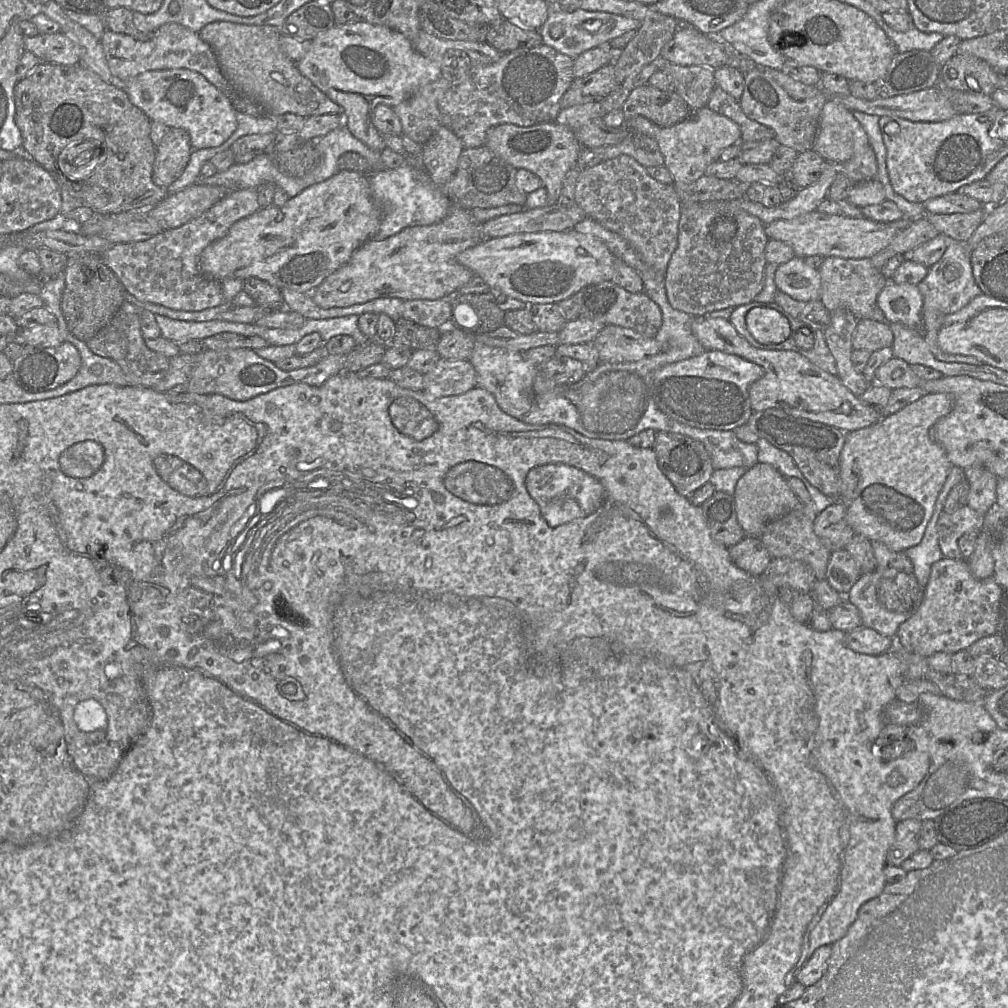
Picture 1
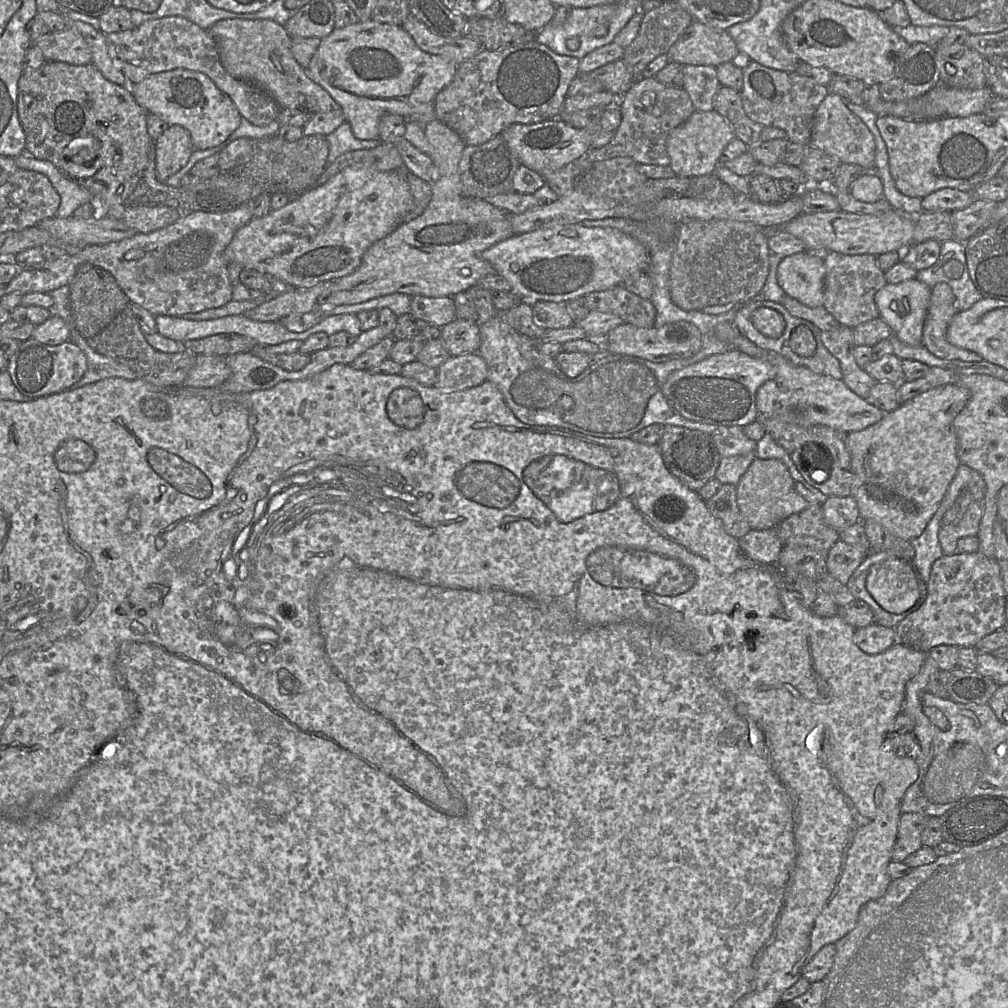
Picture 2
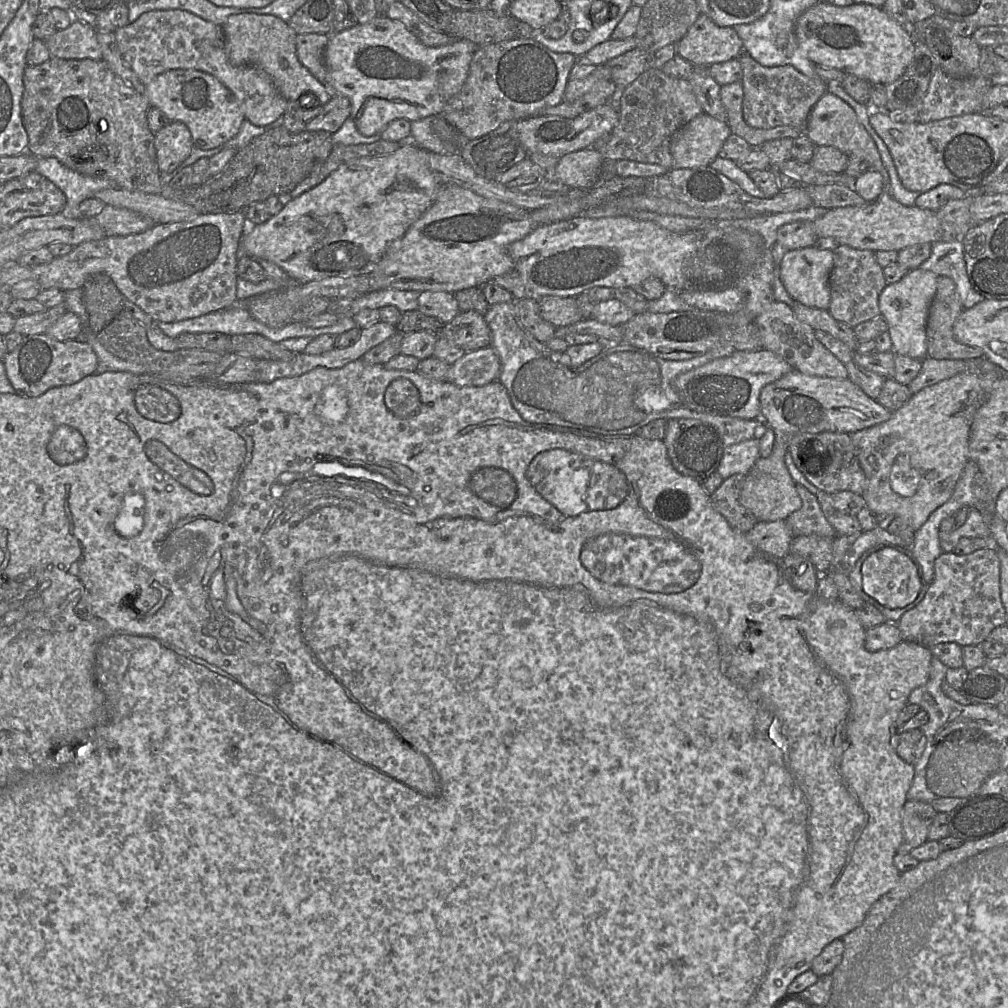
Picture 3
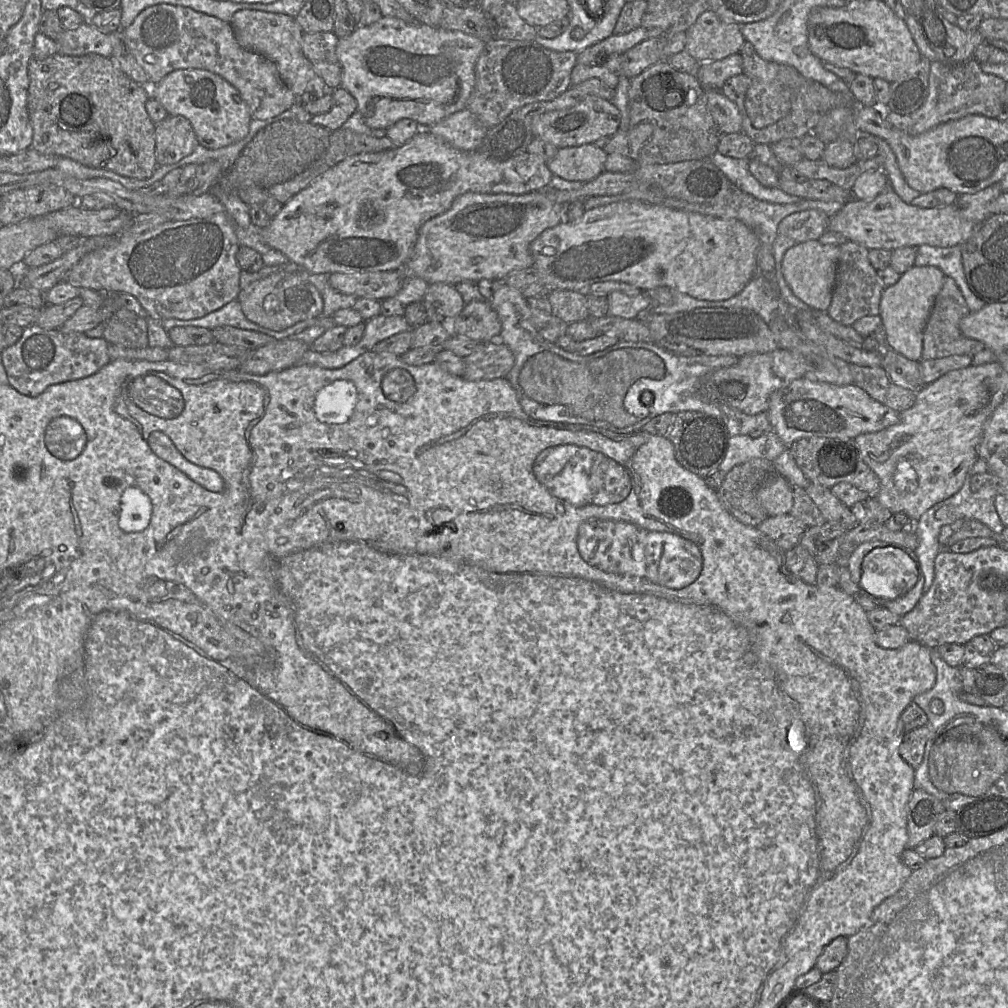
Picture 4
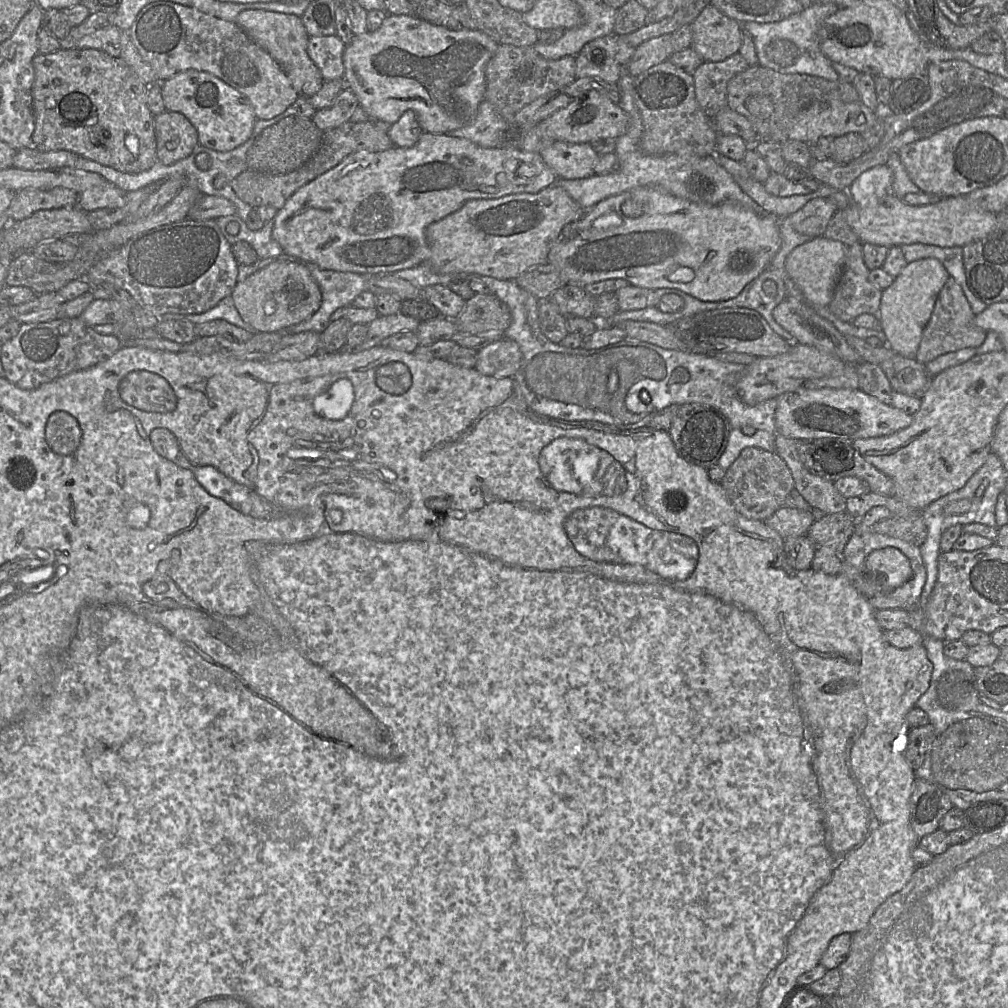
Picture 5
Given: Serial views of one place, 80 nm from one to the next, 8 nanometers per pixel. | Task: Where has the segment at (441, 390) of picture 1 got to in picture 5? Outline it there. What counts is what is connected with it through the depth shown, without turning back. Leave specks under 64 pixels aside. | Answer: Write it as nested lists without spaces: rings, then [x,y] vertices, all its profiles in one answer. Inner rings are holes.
[[[500,339],[477,352],[475,369],[483,375],[495,378],[512,377],[522,362],[518,344],[510,339]]]

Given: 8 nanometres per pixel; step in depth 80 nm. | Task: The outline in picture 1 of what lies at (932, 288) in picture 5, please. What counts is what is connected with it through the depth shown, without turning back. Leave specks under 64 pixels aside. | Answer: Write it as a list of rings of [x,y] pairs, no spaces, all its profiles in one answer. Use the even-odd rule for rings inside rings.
[[[888,282],[877,297],[877,306],[887,323],[922,327],[923,296],[916,285]]]

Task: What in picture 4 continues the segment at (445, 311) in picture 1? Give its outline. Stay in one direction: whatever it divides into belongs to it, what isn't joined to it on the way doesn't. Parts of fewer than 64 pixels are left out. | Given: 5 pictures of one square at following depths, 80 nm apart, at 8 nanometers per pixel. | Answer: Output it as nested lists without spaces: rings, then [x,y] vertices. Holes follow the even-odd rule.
[[[442,282],[429,284],[423,300],[432,305],[444,320],[453,320],[465,306],[454,285]]]

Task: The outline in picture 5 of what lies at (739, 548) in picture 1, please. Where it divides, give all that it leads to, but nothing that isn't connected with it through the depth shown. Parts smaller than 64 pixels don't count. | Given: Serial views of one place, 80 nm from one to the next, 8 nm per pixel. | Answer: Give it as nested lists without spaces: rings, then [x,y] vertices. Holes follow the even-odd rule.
[[[782,506],[764,522],[783,538],[806,535],[818,517],[816,510],[803,511],[789,506]]]

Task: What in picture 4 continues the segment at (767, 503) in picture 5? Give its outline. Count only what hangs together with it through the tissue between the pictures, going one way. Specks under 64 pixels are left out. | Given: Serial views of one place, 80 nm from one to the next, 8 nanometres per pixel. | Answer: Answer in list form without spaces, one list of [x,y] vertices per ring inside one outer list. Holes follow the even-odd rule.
[[[765,457],[754,458],[733,467],[717,489],[724,509],[744,525],[757,527],[769,517],[756,498],[757,489],[775,474],[774,462]]]

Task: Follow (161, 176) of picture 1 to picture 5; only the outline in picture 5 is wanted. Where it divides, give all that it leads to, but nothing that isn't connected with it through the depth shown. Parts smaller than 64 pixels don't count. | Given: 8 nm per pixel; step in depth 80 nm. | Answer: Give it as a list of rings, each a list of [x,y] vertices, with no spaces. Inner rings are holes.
[[[165,110],[154,118],[157,159],[163,164],[186,158],[199,144],[197,129],[184,114]]]

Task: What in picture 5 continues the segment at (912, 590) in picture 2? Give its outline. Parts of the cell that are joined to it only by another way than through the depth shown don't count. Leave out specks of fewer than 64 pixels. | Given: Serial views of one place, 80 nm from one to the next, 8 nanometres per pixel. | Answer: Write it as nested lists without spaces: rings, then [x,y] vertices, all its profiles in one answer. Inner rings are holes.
[[[894,547],[872,551],[865,564],[867,577],[879,585],[883,593],[890,593],[913,576],[910,560]]]

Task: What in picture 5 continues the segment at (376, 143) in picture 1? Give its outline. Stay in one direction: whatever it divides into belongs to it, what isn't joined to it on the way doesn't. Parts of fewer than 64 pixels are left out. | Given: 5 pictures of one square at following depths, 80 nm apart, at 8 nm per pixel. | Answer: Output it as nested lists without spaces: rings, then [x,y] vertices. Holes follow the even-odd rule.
[[[387,15],[382,25],[375,31],[354,36],[352,42],[346,45],[343,53],[345,67],[344,79],[346,87],[350,87],[356,94],[360,106],[372,121],[384,121],[393,124],[408,110],[414,111],[423,132],[434,134],[448,134],[449,132],[470,124],[476,117],[479,105],[484,100],[486,91],[485,68],[488,61],[495,54],[499,46],[493,38],[478,29],[452,30],[436,25],[416,15]]]

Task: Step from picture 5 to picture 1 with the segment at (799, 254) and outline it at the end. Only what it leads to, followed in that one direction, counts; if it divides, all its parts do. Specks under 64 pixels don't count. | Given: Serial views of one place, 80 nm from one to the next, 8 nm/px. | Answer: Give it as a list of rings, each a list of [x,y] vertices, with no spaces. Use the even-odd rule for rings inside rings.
[[[794,256],[780,264],[775,272],[775,284],[795,300],[807,302],[820,299],[819,270],[807,265],[802,257]]]

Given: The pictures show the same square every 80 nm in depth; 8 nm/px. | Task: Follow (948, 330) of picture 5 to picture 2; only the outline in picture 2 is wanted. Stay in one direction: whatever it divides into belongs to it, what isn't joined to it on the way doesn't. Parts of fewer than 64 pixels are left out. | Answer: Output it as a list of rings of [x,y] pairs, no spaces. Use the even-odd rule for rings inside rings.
[[[944,282],[931,289],[931,298],[925,318],[922,343],[930,353],[940,359],[978,362],[983,358],[972,351],[958,348],[947,341],[946,333],[952,318],[956,315],[955,295]]]

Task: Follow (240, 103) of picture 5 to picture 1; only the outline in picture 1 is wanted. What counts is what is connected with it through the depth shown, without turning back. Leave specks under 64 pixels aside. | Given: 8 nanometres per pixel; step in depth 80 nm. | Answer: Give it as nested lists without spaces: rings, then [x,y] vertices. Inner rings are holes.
[[[194,70],[146,71],[119,84],[124,87],[130,101],[151,121],[186,130],[194,150],[220,146],[237,128],[236,109],[229,97]]]

